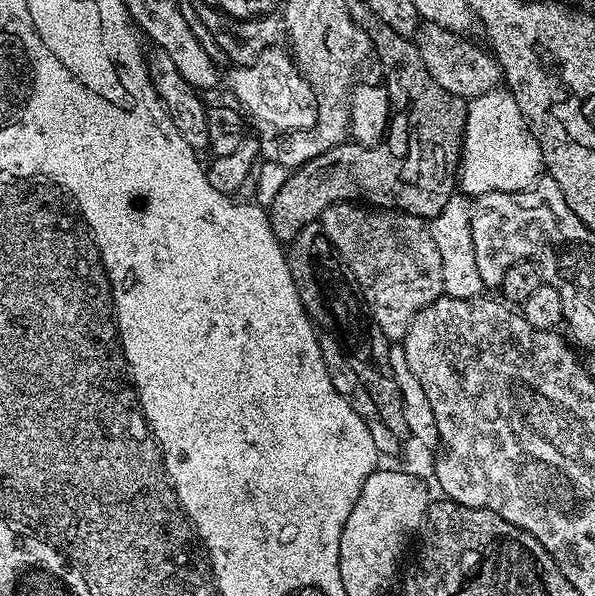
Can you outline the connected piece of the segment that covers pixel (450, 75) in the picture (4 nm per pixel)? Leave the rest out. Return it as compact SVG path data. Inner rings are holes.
M429 23L423 24L416 34L418 54L424 67L428 67L428 75L432 75L432 79L436 79L444 91L463 99L473 99L503 84L502 68L483 46L482 50L466 40L470 39L463 39L459 34Z

